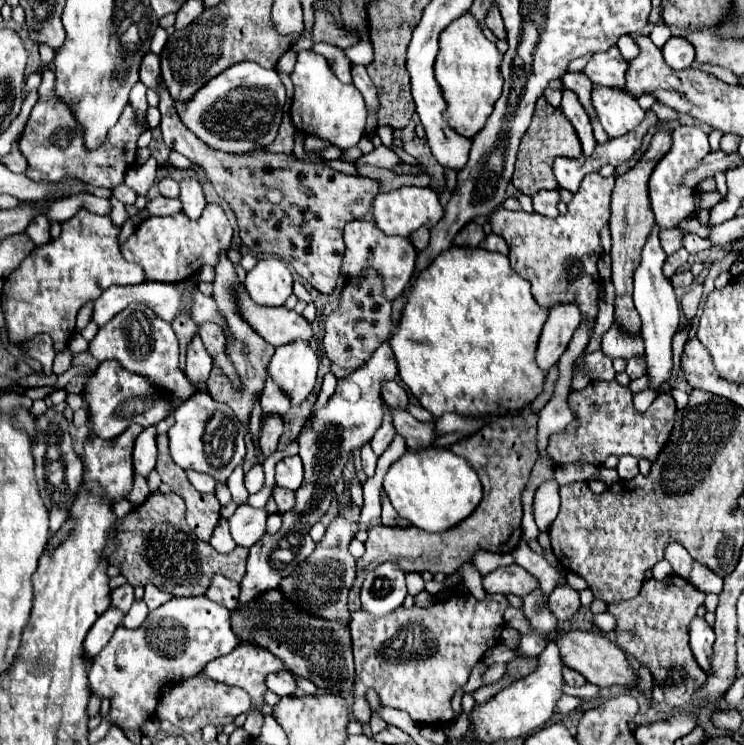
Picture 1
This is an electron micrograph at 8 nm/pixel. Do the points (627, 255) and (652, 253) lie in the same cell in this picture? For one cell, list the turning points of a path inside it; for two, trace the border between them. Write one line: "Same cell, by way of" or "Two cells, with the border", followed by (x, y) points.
Two cells, with the border (640, 332), (641, 319), (633, 302), (633, 274), (636, 267), (640, 264), (642, 249), (656, 224)

